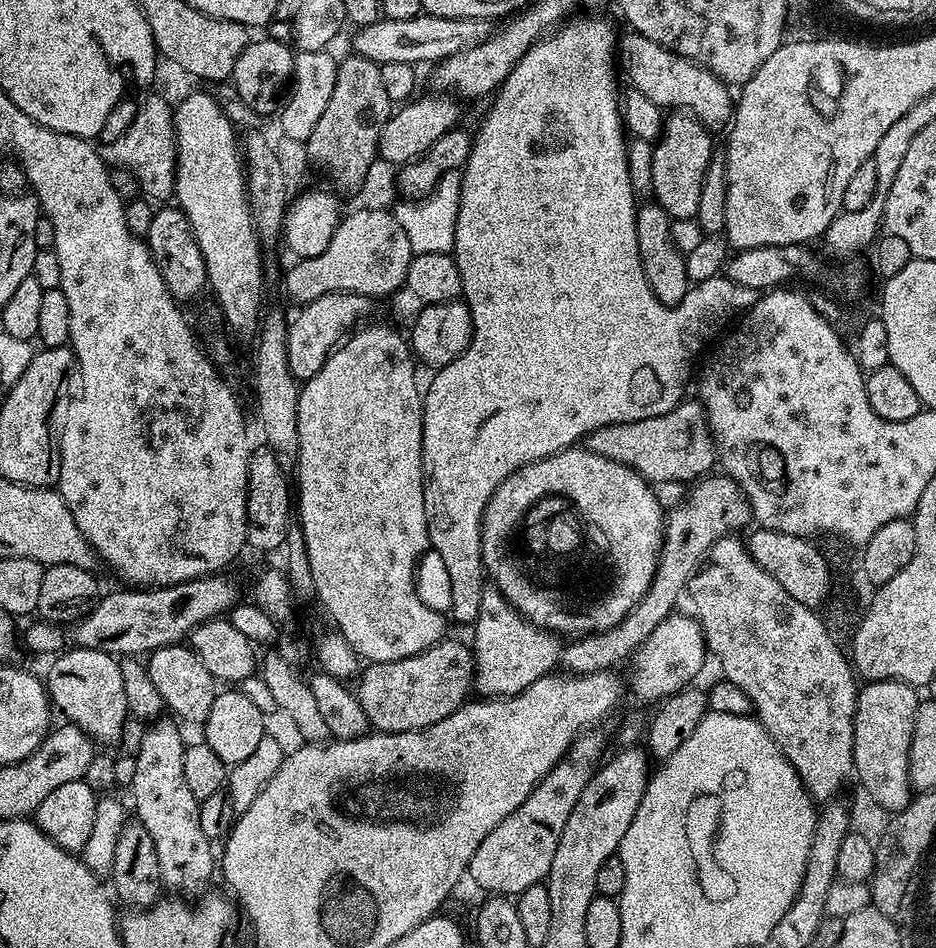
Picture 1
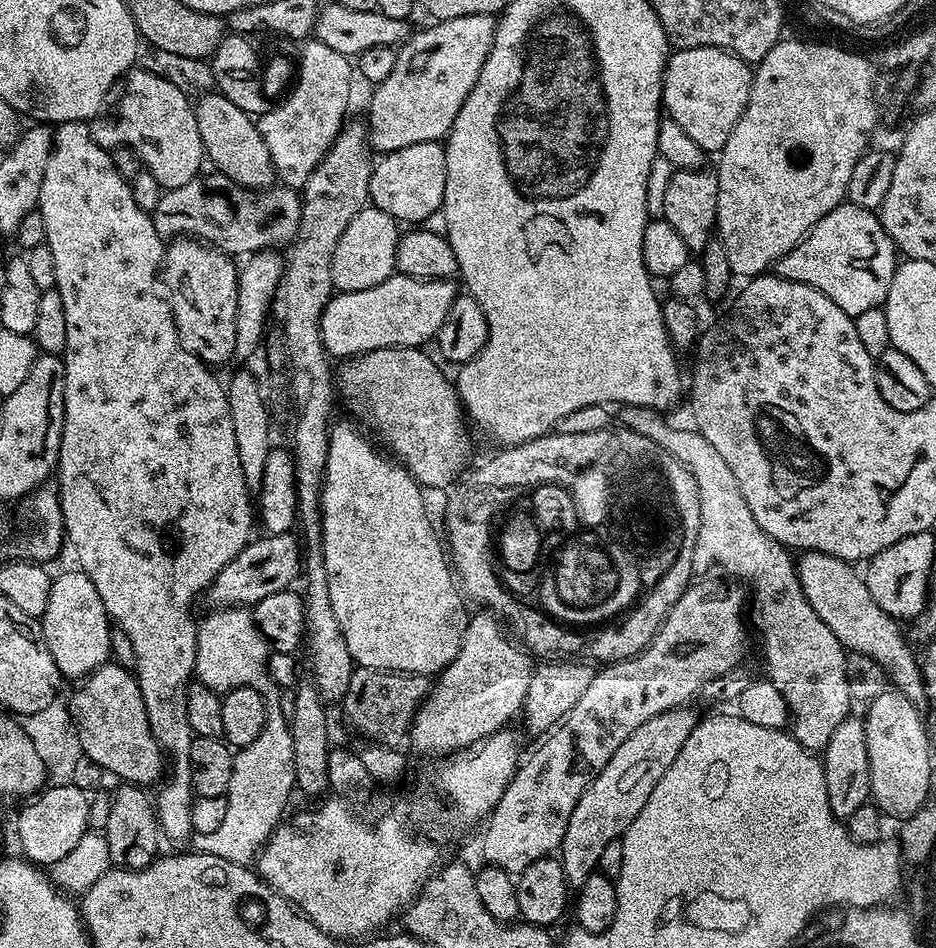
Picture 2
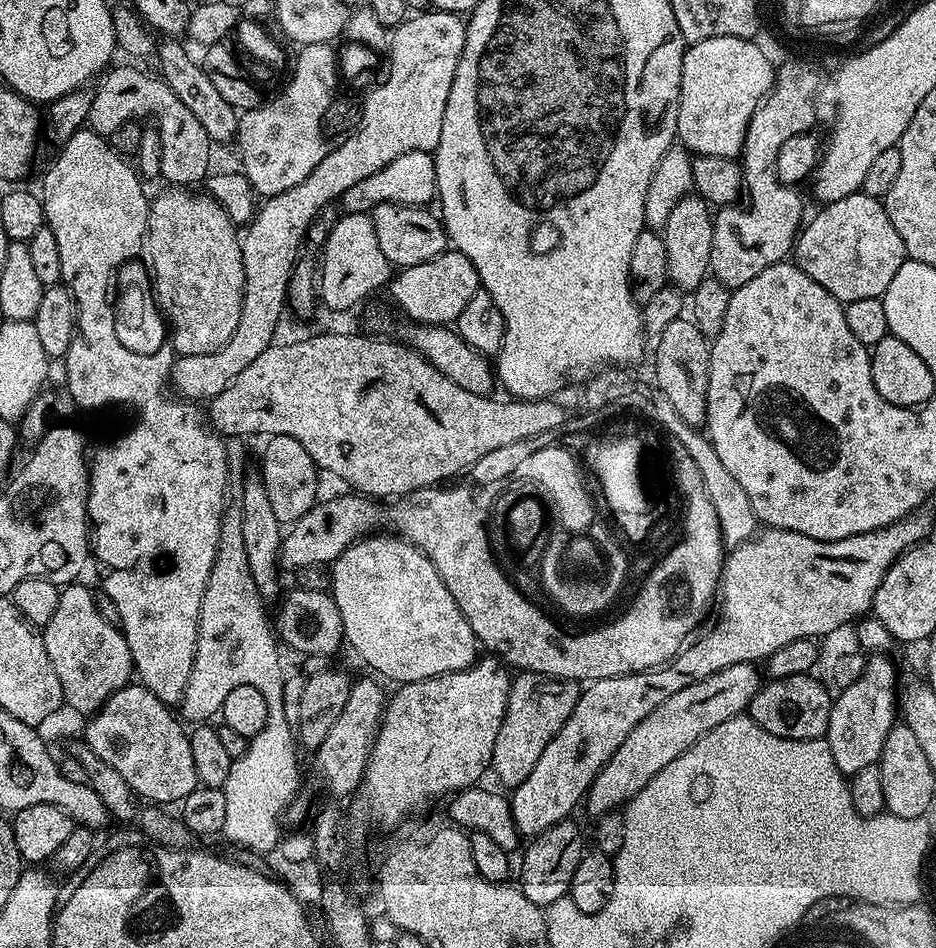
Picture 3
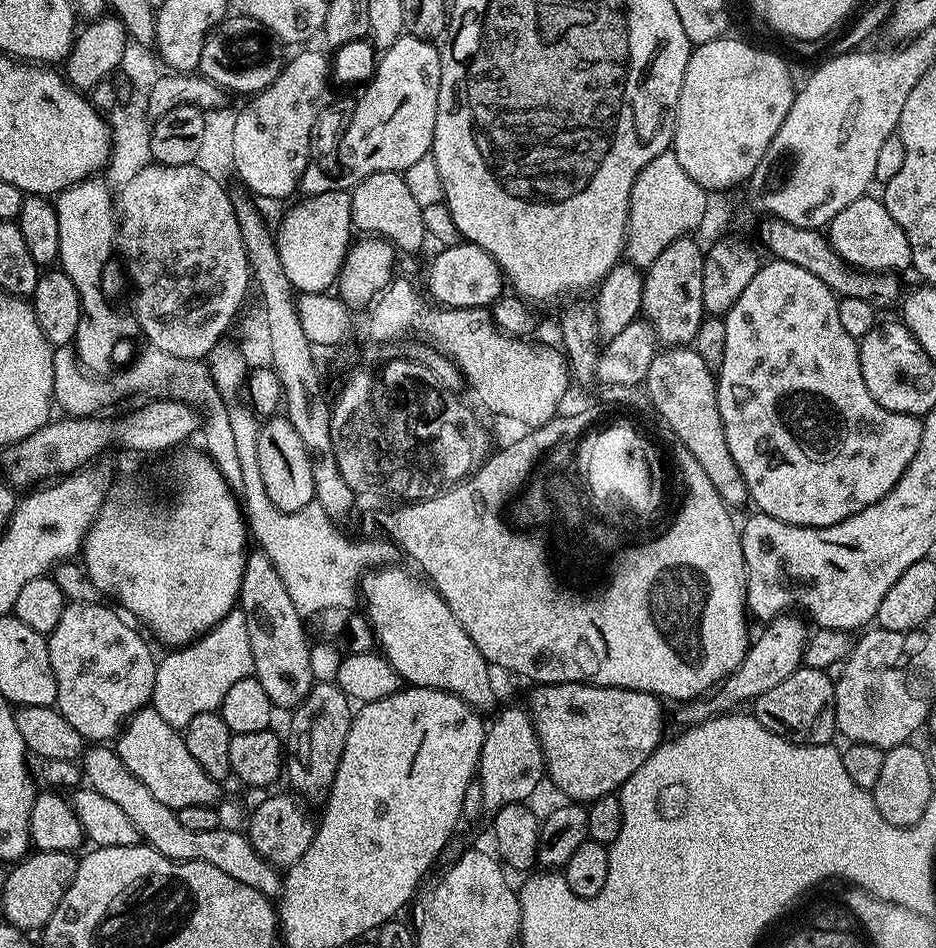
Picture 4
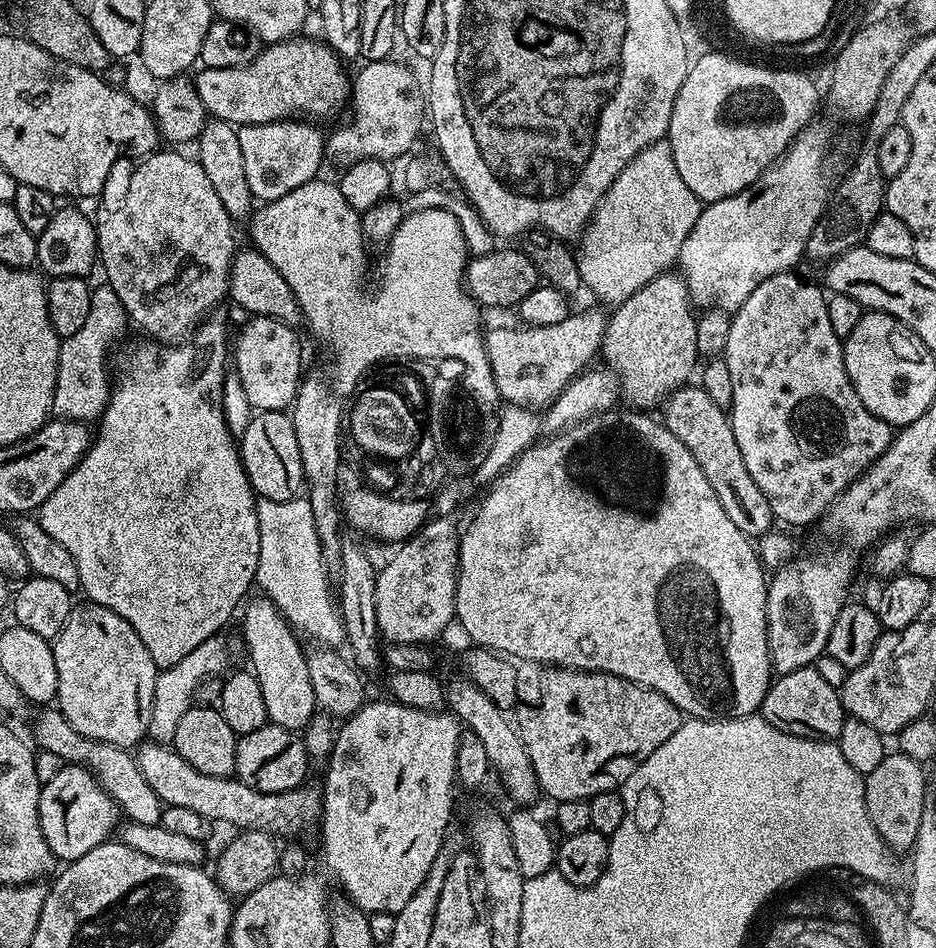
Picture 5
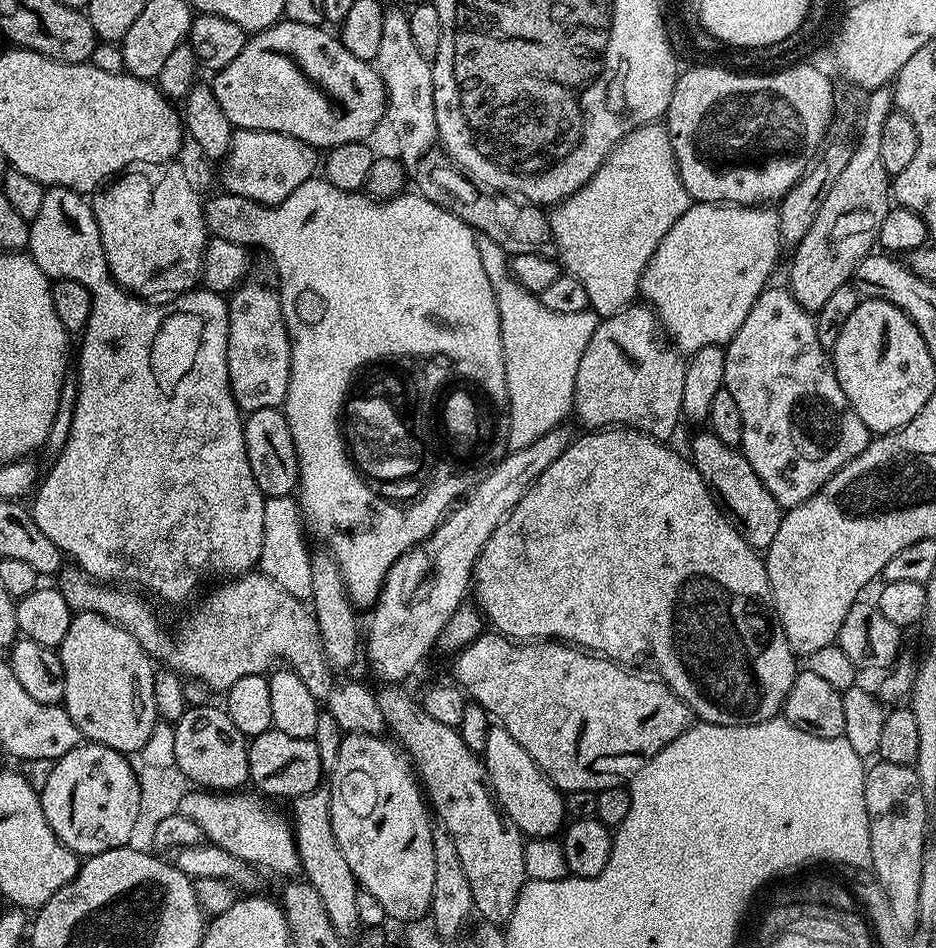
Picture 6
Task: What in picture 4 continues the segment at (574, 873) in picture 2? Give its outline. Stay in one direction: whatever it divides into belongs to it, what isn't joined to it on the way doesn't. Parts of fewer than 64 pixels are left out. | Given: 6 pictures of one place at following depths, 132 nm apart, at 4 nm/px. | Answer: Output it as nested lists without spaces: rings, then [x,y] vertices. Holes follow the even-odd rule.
[[[781,614],[767,621],[761,627],[764,629],[761,630],[760,637],[757,640],[755,637],[749,643],[748,653],[744,655],[742,662],[711,695],[681,703],[681,725],[700,724],[714,716],[731,713],[735,704],[744,704],[747,700],[748,703],[755,702],[759,696],[766,694],[766,690],[778,686],[778,682],[783,682],[785,678],[790,678],[790,674],[797,672],[804,663],[804,647],[810,635],[810,628],[799,615],[792,615],[796,614]]]

